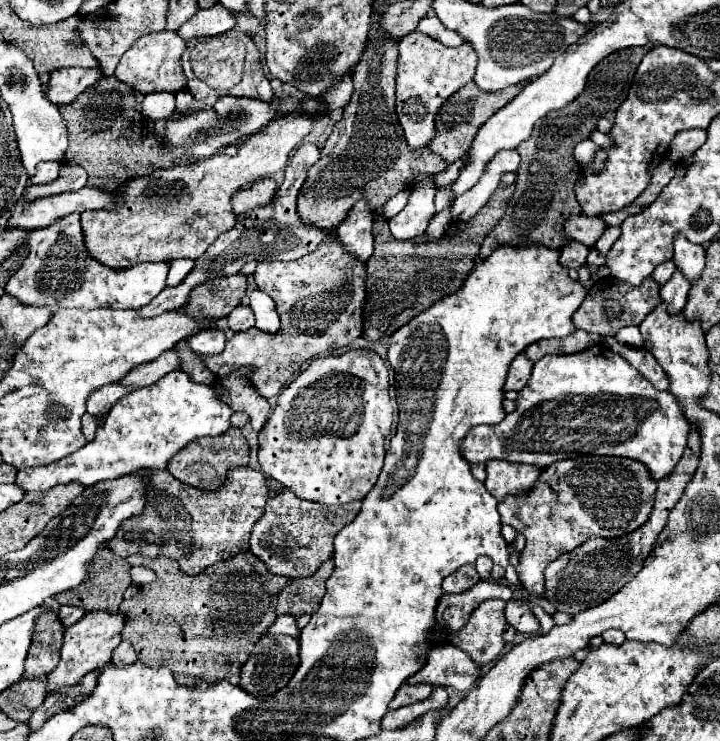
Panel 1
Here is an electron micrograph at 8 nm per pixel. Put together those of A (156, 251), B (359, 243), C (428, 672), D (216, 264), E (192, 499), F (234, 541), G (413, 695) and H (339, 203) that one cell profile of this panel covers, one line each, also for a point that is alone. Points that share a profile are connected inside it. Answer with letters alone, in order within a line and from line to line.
A
B
C
D
E F
G
H

